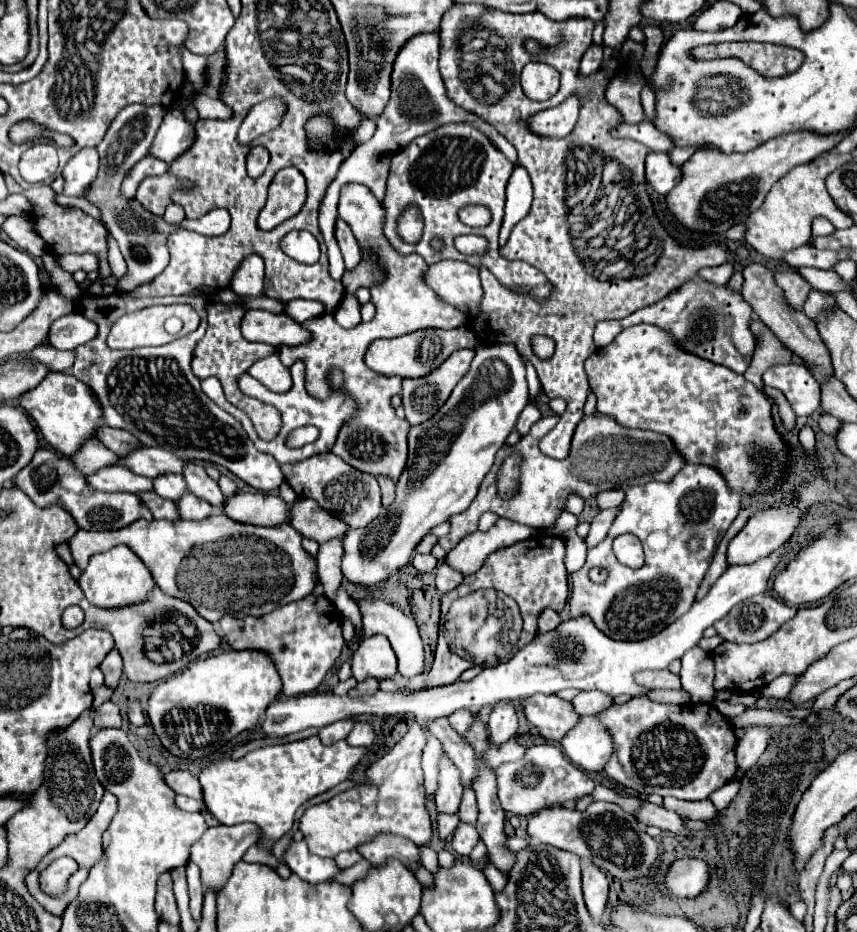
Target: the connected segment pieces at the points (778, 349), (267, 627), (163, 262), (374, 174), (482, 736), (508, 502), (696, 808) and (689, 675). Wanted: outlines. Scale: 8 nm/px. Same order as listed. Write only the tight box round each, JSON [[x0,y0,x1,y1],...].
[[744,329,804,389],[220,595,346,697],[84,105,182,291],[320,33,517,281],[466,715,488,751],[440,415,684,551],[664,797,720,821],[682,647,715,703]]

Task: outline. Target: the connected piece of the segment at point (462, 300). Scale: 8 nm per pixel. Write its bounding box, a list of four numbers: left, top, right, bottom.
[424,259,482,318]

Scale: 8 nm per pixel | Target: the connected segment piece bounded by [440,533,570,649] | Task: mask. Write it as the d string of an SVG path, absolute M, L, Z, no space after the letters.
M540 533L526 541L514 543L510 547L496 549L486 559L486 563L482 565L482 569L478 573L464 577L464 581L454 591L442 595L442 599L440 599L442 613L448 613L448 607L454 599L464 597L472 591L478 591L478 589L502 591L504 595L512 597L518 603L522 619L524 619L524 629L522 629L520 641L516 643L516 649L520 649L536 637L538 615L548 607L554 609L556 613L560 613L568 601L570 589L568 589L568 571L564 567L564 553L566 553L566 547L564 547L562 537L556 537L550 533Z

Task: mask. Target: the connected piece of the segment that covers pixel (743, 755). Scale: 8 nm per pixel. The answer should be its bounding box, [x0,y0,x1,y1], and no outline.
[736,725,770,779]

